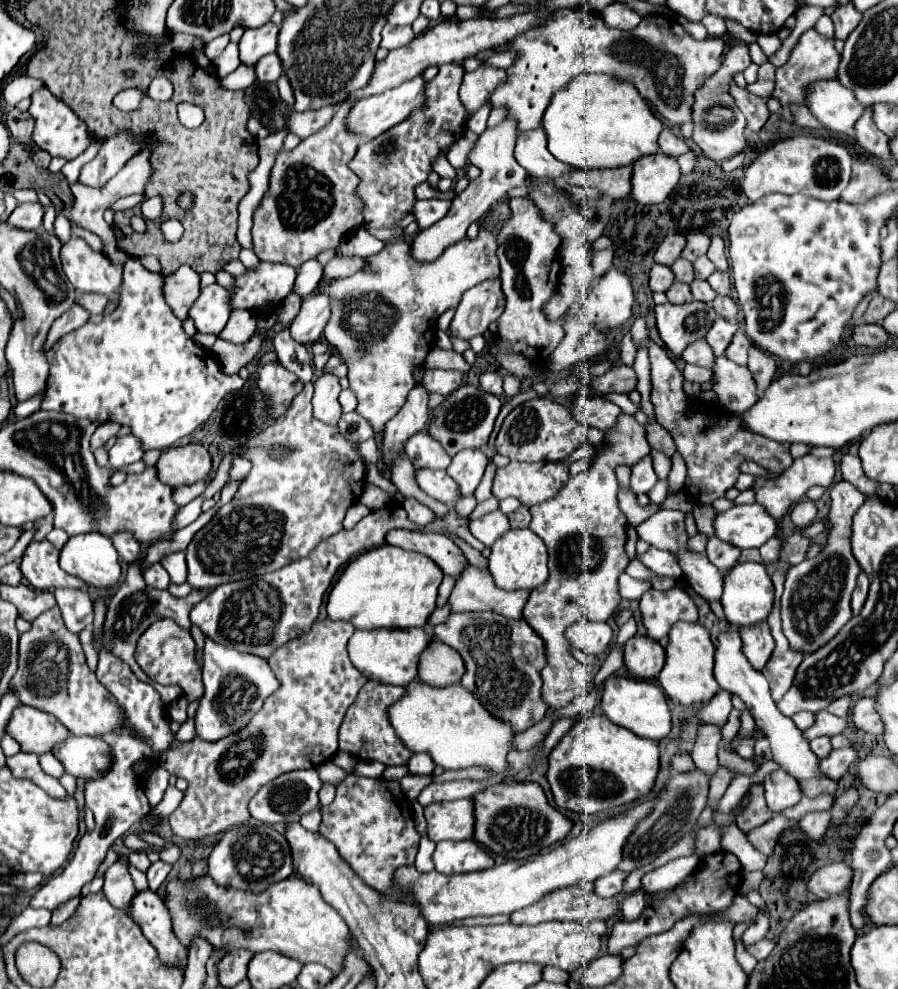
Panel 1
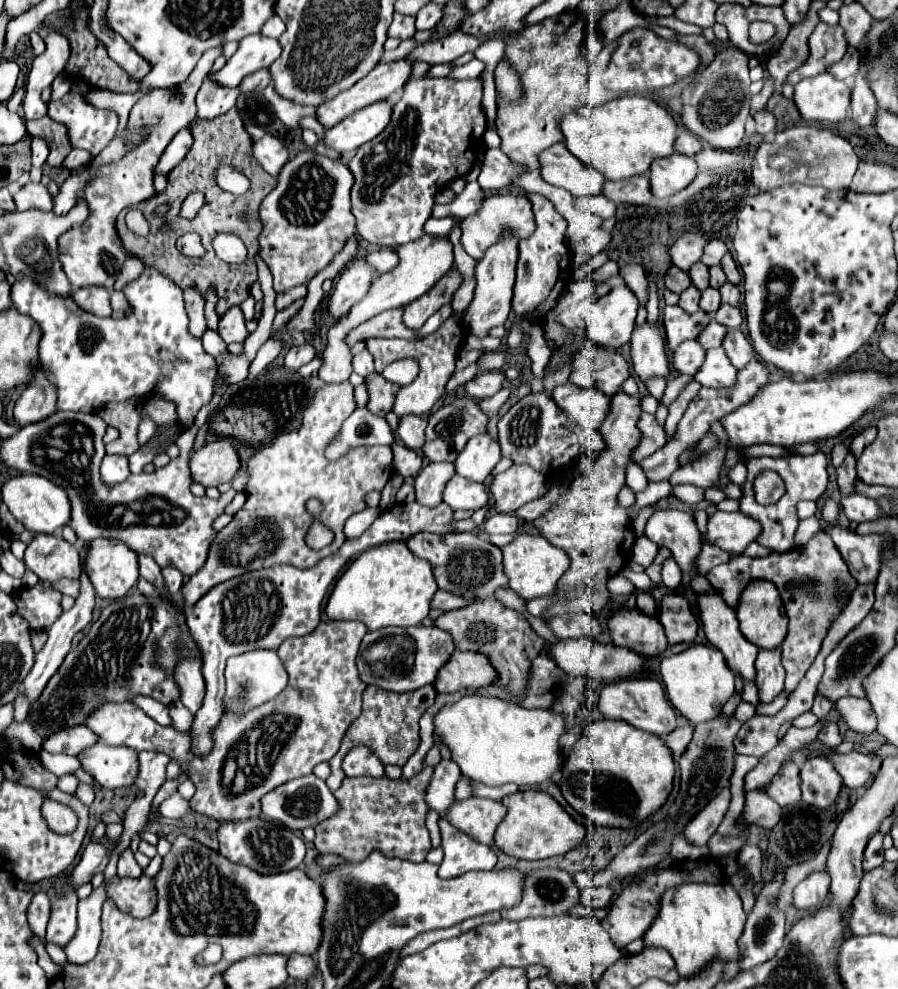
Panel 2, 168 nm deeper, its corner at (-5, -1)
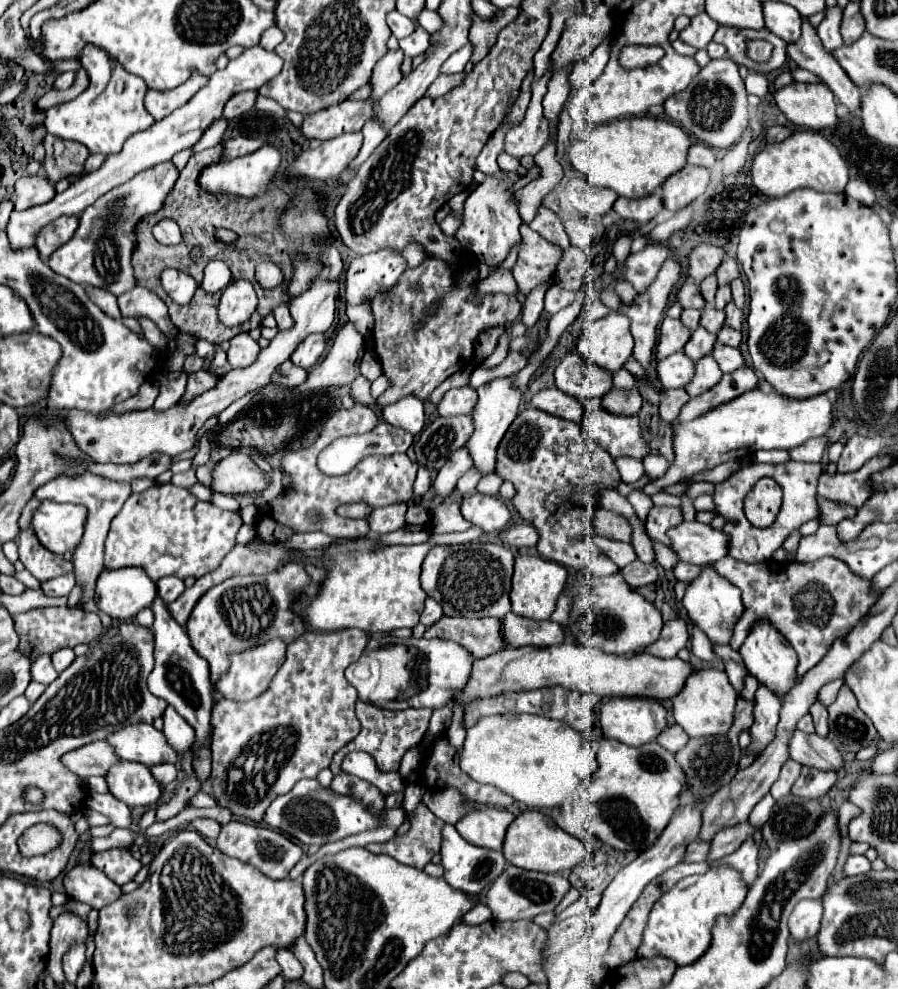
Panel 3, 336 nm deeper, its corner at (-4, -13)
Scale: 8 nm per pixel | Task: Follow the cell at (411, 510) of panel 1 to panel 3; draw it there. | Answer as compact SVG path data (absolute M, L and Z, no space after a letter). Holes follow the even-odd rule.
M456 451L456 455L452 455L452 459L448 459L448 463L438 471L432 487L434 487L434 497L444 499L446 495L452 493L452 489L456 487L456 481L472 467L472 459L468 459L468 451Z

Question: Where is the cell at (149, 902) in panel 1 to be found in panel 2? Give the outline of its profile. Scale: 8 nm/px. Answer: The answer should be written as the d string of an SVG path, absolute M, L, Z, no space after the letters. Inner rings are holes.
M113 877L109 879L107 883L107 897L113 899L117 903L117 907L133 917L149 917L157 905L157 895L155 895L155 887L153 887L153 879L151 877L137 877L137 879L131 879L131 877Z

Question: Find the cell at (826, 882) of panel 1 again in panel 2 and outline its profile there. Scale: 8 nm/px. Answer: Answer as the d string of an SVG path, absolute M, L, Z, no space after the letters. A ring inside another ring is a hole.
M825 871L807 875L793 889L793 907L801 913L817 911L819 905L823 905L829 895L829 883L831 883L831 877Z

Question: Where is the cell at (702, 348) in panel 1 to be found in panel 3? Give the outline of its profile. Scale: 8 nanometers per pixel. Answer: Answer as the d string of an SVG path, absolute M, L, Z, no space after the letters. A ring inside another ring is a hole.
M678 351L658 363L658 379L664 389L686 387L694 375L694 361L684 353Z

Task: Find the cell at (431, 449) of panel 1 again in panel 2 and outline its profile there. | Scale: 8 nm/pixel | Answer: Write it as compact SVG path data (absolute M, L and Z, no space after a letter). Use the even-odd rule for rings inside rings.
M405 415L405 419L399 419L397 427L401 443L413 451L421 451L421 445L425 441L425 427L427 419L419 415Z

